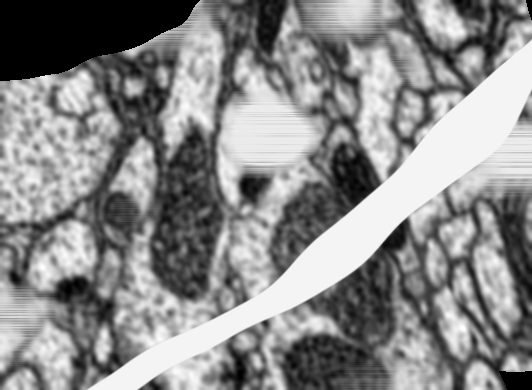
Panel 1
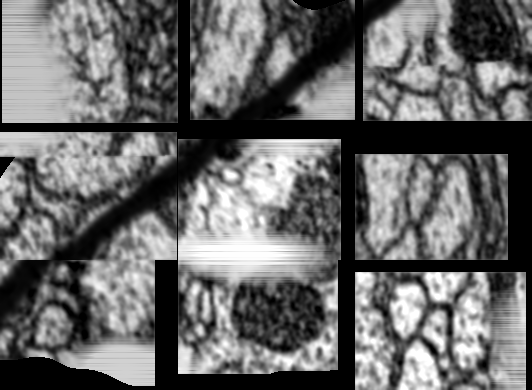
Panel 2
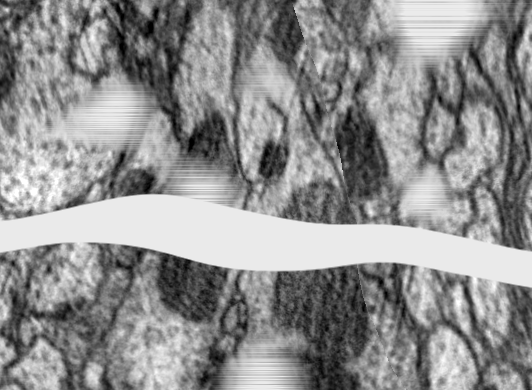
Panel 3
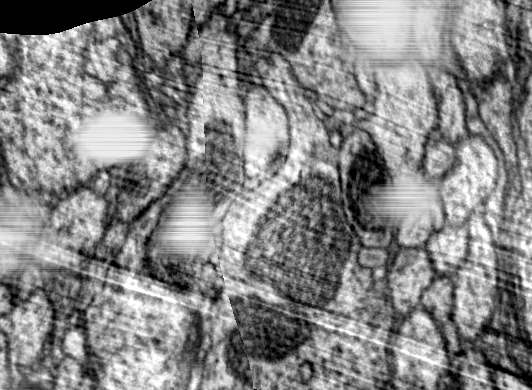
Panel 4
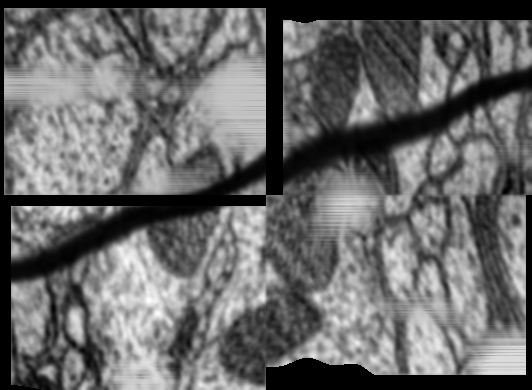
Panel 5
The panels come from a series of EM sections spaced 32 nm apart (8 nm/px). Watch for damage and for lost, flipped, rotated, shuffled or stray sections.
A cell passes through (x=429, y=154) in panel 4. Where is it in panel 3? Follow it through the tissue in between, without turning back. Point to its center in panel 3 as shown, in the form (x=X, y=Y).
(x=441, y=126)

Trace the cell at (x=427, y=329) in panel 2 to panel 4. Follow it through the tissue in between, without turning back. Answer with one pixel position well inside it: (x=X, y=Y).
(x=437, y=299)

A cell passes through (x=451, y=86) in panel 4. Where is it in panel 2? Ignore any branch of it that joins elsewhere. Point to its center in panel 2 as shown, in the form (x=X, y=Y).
(x=454, y=90)

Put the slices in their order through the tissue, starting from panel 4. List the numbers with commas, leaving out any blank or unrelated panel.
4, 5, 3, 1, 2

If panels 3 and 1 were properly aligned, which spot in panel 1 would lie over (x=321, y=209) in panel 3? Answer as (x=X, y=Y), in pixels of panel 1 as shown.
(x=313, y=208)

